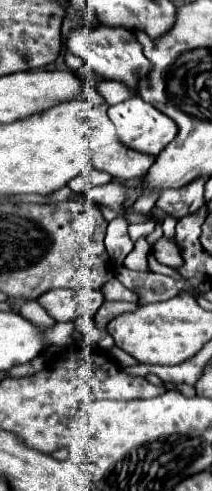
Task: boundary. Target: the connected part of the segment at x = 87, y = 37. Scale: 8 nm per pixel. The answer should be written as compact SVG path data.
M98 25L98 27L76 27L68 33L66 39L66 49L74 55L78 55L82 61L86 61L86 65L90 70L85 70L85 62L77 73L82 75L83 72L102 75L104 79L112 79L112 81L122 81L126 85L130 85L134 91L138 87L138 79L142 75L146 75L146 67L150 67L146 63L146 57L142 55L142 47L140 43L134 39L132 31L124 29L124 27L106 27L106 25Z

